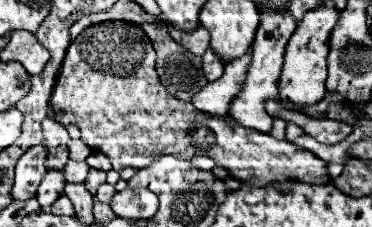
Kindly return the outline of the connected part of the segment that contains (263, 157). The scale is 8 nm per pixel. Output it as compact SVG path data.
M103 22L85 28L67 48L61 72L55 82L55 90L51 96L51 104L55 108L55 120L63 126L77 126L81 130L83 142L95 150L105 154L113 170L121 170L123 166L131 168L145 168L155 158L163 154L207 154L219 166L227 168L229 174L241 182L251 186L267 186L275 180L303 180L307 184L327 184L331 182L327 162L303 150L287 140L275 140L269 134L243 128L229 118L215 118L203 112L197 112L191 102L183 102L173 98L155 72L155 50L151 40L145 36L141 28L125 22Z

